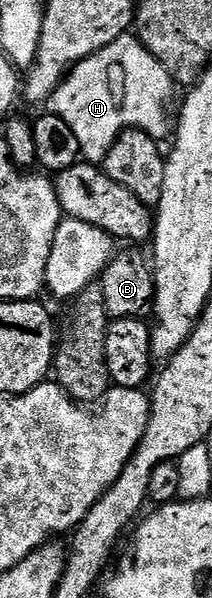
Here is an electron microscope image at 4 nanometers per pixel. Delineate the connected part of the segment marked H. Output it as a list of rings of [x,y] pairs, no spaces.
[[[126,35],[115,39],[115,43],[111,43],[106,49],[99,50],[95,55],[73,66],[68,77],[53,92],[47,105],[59,119],[63,119],[63,123],[67,123],[67,127],[71,127],[71,131],[75,131],[79,138],[82,158],[89,163],[101,163],[117,142],[118,135],[126,129],[142,129],[144,133],[158,139],[165,139],[168,133],[170,136],[169,104],[173,101],[173,89],[175,90],[175,82],[168,71],[145,50],[145,46],[136,36]]]

